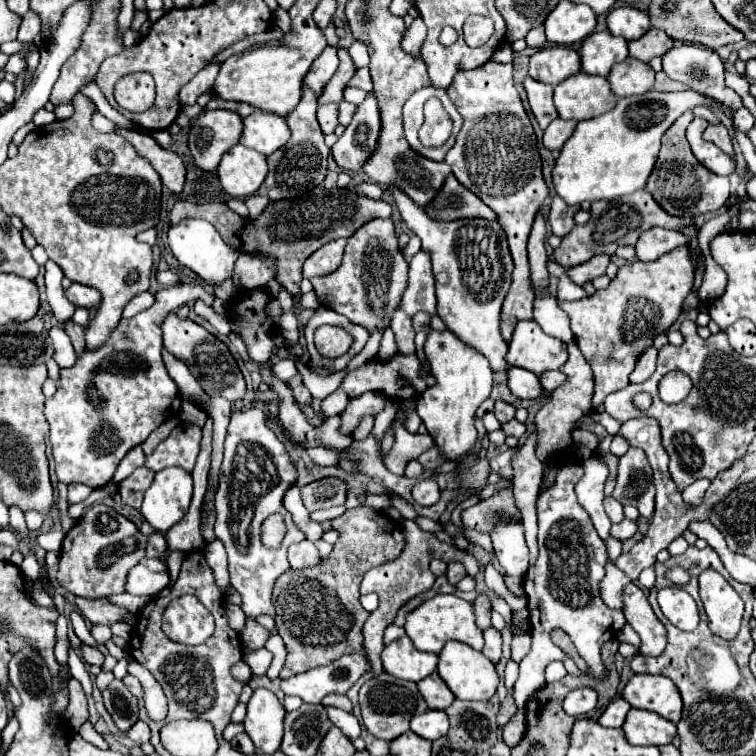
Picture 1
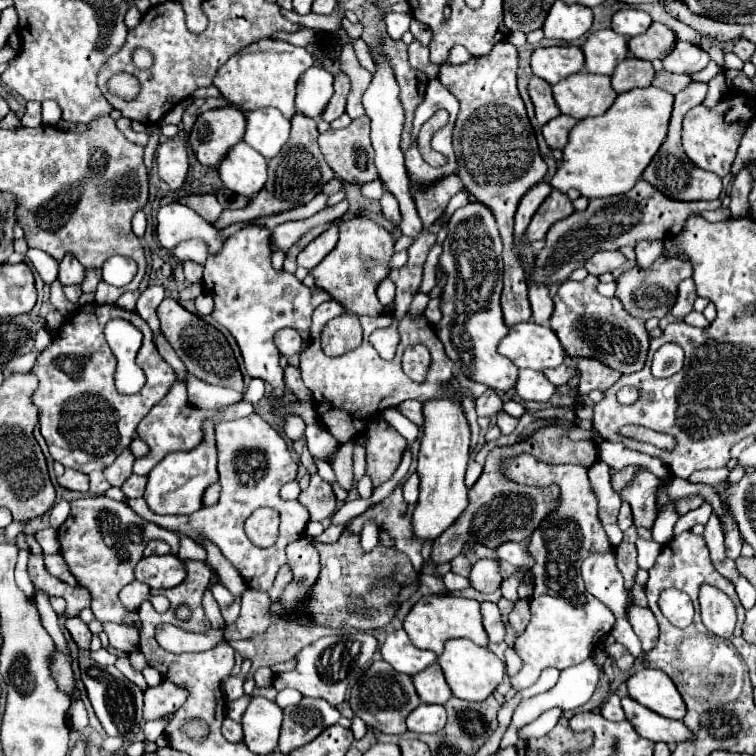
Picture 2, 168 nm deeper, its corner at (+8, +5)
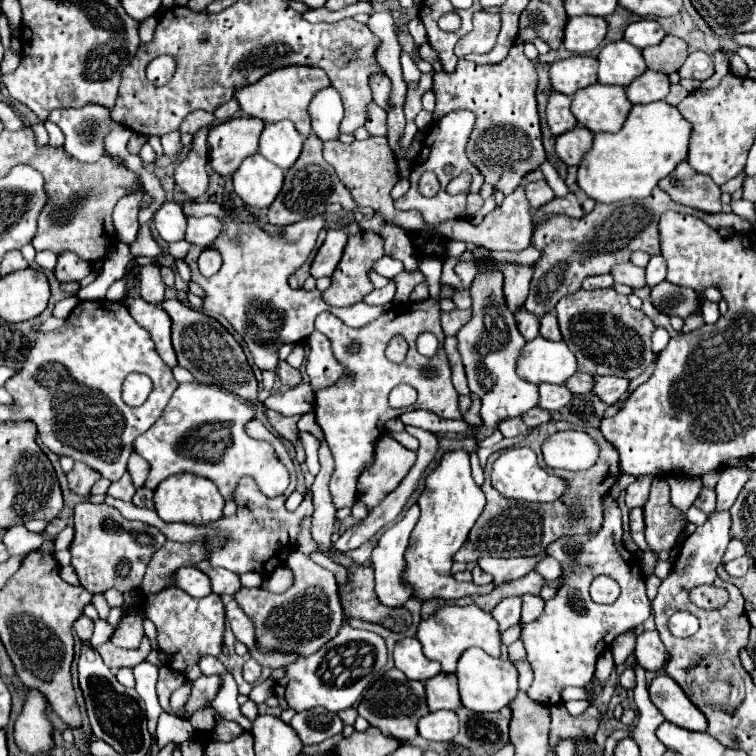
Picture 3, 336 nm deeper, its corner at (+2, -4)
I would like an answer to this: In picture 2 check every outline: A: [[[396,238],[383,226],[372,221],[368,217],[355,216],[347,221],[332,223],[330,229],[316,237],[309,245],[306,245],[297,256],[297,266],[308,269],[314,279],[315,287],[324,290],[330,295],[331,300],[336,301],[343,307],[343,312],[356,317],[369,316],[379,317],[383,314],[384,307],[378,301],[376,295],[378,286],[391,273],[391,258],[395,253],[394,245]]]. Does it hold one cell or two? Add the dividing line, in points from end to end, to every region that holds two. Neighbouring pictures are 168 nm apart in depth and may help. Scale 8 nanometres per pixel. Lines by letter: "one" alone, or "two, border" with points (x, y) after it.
A: two, border (338, 223), (337, 242), (328, 254), (309, 272)

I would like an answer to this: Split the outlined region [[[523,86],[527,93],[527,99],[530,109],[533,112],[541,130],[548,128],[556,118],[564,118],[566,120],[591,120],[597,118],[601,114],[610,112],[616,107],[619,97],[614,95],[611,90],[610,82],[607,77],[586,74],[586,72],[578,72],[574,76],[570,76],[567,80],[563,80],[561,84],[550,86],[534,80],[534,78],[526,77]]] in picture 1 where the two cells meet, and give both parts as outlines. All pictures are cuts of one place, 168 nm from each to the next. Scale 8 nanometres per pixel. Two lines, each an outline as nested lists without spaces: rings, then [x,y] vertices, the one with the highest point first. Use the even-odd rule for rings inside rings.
[[[581,71],[553,87],[553,101],[559,118],[581,122],[610,112],[616,107],[619,97],[612,92],[607,77],[590,75]]]
[[[526,77],[523,84],[530,109],[538,120],[541,130],[545,130],[553,120],[559,117],[553,101],[553,86],[538,82],[531,77]]]

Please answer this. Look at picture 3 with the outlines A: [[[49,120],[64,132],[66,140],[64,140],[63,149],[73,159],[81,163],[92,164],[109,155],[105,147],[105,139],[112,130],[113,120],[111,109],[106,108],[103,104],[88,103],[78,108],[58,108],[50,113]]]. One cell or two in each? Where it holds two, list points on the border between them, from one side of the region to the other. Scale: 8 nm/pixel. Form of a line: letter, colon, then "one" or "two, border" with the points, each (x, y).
A: one

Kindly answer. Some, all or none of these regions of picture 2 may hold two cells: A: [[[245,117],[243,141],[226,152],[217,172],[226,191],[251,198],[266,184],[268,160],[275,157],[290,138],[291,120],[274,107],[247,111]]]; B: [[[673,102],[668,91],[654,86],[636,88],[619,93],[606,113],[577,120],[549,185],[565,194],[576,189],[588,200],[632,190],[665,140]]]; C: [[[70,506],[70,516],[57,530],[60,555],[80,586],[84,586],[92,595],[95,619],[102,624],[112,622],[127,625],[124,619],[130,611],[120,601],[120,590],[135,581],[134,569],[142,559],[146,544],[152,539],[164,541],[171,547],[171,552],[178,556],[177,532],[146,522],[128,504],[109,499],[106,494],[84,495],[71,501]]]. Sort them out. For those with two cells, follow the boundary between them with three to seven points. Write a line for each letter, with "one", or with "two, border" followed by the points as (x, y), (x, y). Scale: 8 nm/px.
A: two, border (243, 141), (257, 150), (267, 160)
B: one
C: one

